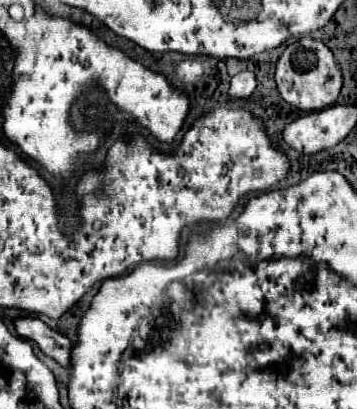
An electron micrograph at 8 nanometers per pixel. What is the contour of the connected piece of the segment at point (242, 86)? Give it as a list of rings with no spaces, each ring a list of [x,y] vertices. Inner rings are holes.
[[[244,70],[232,78],[228,94],[232,98],[248,98],[254,92],[254,88],[256,88],[256,76],[252,72]]]

